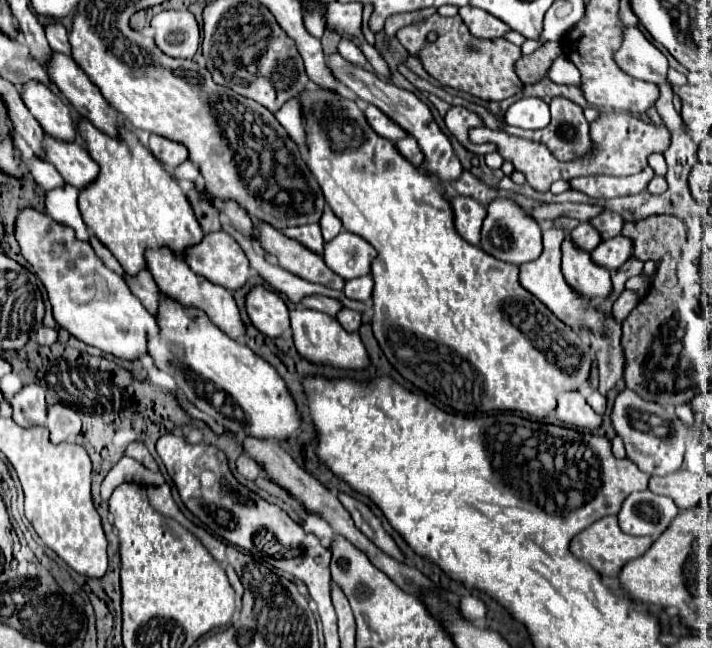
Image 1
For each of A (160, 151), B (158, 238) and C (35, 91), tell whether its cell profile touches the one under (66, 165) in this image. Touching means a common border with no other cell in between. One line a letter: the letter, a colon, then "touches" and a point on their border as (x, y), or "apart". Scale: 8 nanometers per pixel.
A: apart
B: touches (93, 160)
C: touches (58, 138)

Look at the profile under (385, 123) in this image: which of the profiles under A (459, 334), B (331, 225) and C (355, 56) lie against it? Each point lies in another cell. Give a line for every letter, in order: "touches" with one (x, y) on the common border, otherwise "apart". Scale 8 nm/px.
A: touches (373, 128)
B: apart
C: apart

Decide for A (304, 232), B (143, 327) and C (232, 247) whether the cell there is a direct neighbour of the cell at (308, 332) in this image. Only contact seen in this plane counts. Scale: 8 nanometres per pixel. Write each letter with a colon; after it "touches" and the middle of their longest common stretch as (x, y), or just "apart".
A: apart
B: apart
C: apart

